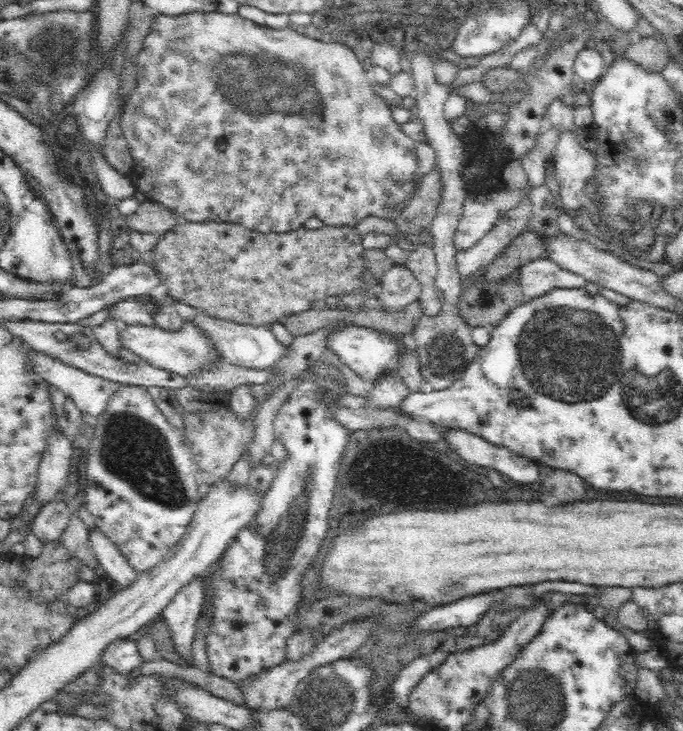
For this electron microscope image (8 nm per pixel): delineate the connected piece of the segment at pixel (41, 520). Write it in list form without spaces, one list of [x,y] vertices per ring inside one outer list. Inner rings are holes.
[[[62,499],[52,501],[41,508],[35,516],[31,530],[44,543],[62,537],[68,528],[72,510]]]

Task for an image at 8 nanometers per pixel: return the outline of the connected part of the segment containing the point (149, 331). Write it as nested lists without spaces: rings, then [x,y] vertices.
[[[192,305],[194,313],[186,317],[178,329],[170,331],[158,326],[126,326],[120,330],[119,336],[121,344],[126,346],[143,360],[150,363],[153,367],[164,369],[183,377],[192,378],[192,376],[203,376],[206,372],[213,372],[220,366],[222,360],[222,351],[214,338],[203,329],[198,322],[197,312],[202,311]]]

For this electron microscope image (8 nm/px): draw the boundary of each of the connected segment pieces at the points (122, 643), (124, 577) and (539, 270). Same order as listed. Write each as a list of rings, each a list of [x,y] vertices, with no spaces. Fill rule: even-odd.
[[[114,639],[108,643],[101,658],[116,674],[126,675],[143,662],[138,646],[128,639]]]
[[[96,524],[90,525],[88,530],[88,545],[94,556],[100,561],[100,572],[110,581],[117,581],[128,586],[137,576],[135,570],[118,551],[112,539]]]
[[[537,259],[521,267],[518,280],[529,301],[537,300],[555,289],[585,289],[586,278],[563,268],[552,259]]]

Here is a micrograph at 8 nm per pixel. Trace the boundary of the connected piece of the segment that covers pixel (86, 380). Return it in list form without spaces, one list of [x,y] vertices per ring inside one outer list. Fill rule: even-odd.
[[[33,351],[32,356],[42,376],[46,377],[50,384],[62,390],[66,396],[72,396],[81,411],[88,411],[90,416],[94,417],[103,412],[108,396],[114,392],[117,384],[74,370]]]

